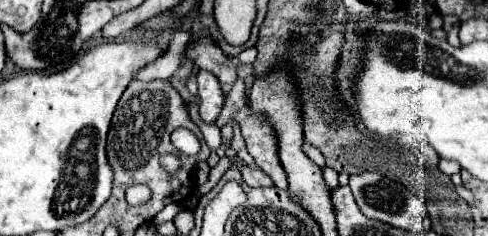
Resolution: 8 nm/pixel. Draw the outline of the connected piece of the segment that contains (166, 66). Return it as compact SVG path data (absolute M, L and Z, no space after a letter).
M175 29L173 37L169 42L167 52L161 59L157 59L157 63L151 63L147 67L143 67L133 79L141 79L141 81L151 81L151 79L169 79L183 58L185 52L185 43L189 41L189 31L187 29Z

